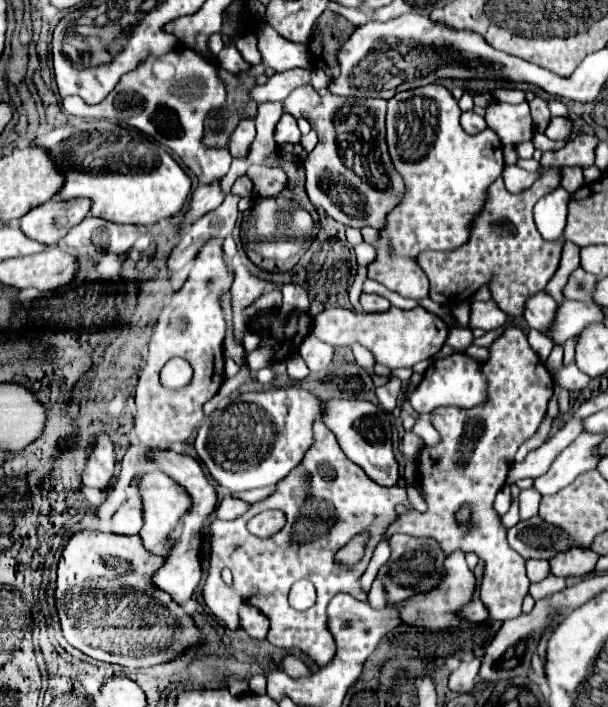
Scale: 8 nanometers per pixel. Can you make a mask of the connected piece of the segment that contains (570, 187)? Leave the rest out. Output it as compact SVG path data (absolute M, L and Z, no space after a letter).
M572 167L572 169L564 169L562 171L562 187L572 195L574 191L578 191L584 185L584 177L582 177L582 169L580 167Z

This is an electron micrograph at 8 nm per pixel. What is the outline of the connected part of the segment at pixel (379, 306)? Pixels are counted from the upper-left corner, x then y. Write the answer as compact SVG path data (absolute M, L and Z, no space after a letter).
M362 291L362 295L360 295L360 305L362 305L362 309L368 311L368 313L372 313L372 311L386 311L386 309L390 307L390 303L388 303L384 297L380 297L380 295L370 295L370 293L364 293L364 291Z

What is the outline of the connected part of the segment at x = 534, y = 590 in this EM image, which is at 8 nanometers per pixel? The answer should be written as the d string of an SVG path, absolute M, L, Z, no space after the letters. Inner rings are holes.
M550 575L544 581L530 585L530 595L534 599L544 599L544 597L550 597L552 593L556 593L556 591L562 591L564 587L566 587L566 579L564 577Z

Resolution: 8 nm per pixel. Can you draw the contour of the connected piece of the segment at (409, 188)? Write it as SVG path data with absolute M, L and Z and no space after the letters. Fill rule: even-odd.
M438 83L402 91L388 101L386 141L388 141L388 151L394 165L404 177L406 193L400 205L388 213L388 219L386 219L388 225L384 231L380 231L378 259L368 267L368 277L400 293L402 297L412 297L412 299L428 297L428 277L416 265L414 257L426 249L456 249L458 245L464 245L470 235L472 219L484 207L488 185L496 181L504 169L502 143L498 141L498 135L490 127L478 135L468 135L460 127L458 119L460 119L460 107L456 99L444 85L438 85Z

